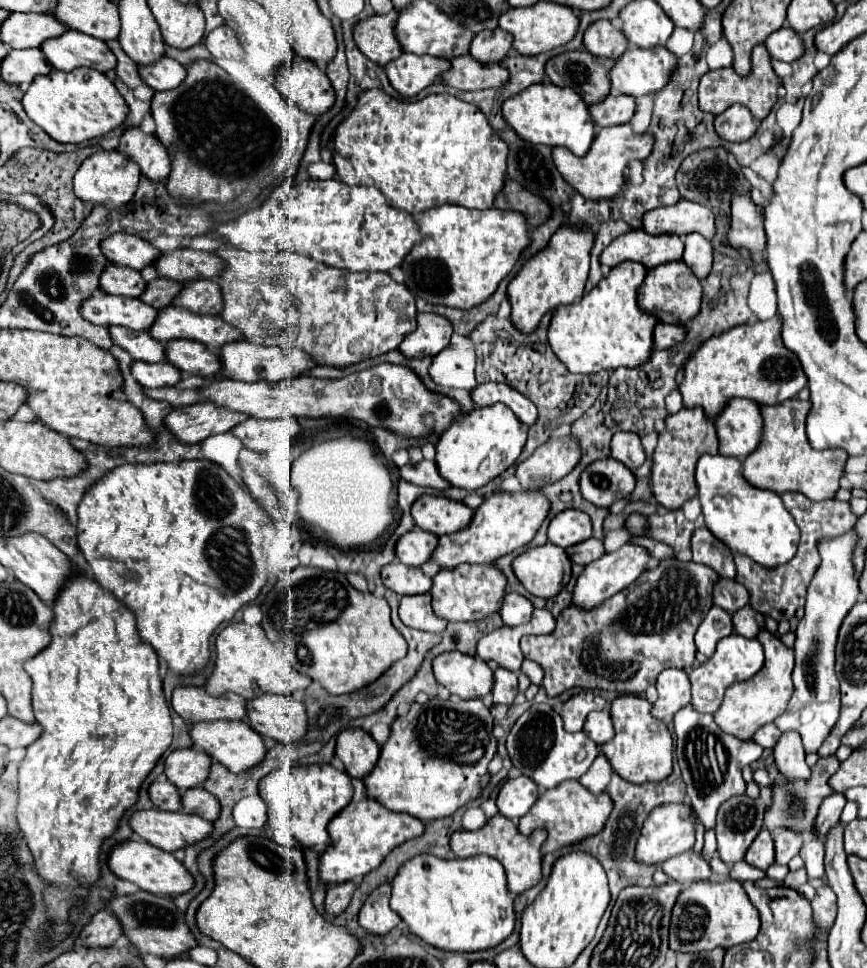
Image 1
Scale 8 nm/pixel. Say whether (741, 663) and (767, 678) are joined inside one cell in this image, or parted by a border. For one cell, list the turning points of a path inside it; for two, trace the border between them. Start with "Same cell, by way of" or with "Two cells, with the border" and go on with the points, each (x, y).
Two cells, with the border (717, 712), (723, 703), (725, 692), (733, 684), (750, 680), (757, 672), (761, 671), (764, 664), (764, 650), (763, 645), (757, 639)

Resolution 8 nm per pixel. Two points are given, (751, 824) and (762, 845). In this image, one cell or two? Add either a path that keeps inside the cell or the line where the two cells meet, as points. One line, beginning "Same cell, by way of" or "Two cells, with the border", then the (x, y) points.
Two cells, with the border (744, 860), (749, 846), (759, 835), (762, 827), (764, 827)

